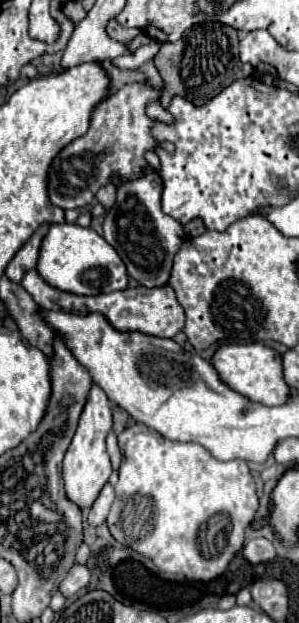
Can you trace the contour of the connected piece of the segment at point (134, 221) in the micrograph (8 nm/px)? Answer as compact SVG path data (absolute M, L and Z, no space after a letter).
M148 164L142 178L122 180L118 184L116 202L104 218L104 240L120 254L128 268L128 274L136 280L136 284L144 288L162 288L168 284L174 256L178 254L178 248L184 240L182 226L162 212L160 194L162 178Z

